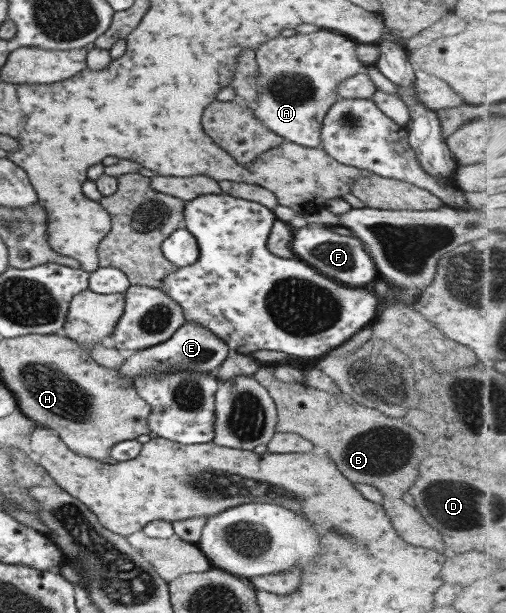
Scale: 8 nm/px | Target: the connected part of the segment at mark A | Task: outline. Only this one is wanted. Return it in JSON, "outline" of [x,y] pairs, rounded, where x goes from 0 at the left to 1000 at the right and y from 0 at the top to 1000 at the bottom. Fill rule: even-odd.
{"outline":[[[652,49],[611,55],[545,59],[510,73],[502,82],[510,153],[492,176],[526,210],[561,230],[607,241],[632,238],[632,206],[644,179],[668,162],[664,139],[719,114],[704,93],[708,70]]]}

